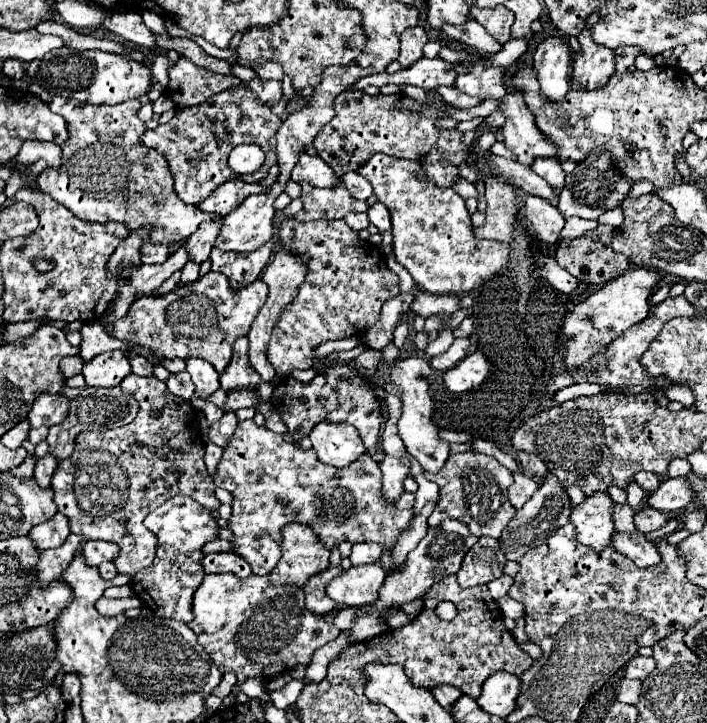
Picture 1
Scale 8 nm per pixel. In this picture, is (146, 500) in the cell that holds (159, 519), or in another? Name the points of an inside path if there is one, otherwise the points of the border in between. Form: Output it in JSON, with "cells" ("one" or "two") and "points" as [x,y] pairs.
{"cells":"two","points":[[155,559],[158,539],[144,524],[147,515],[175,495],[184,493],[193,499]]}

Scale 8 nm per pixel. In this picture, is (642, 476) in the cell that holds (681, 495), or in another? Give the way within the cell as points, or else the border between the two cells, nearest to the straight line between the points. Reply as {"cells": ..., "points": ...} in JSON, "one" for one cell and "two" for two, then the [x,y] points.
{"cells":"two","points":[[648,494],[650,494],[652,490],[655,490],[656,486],[660,485],[660,479]]}

